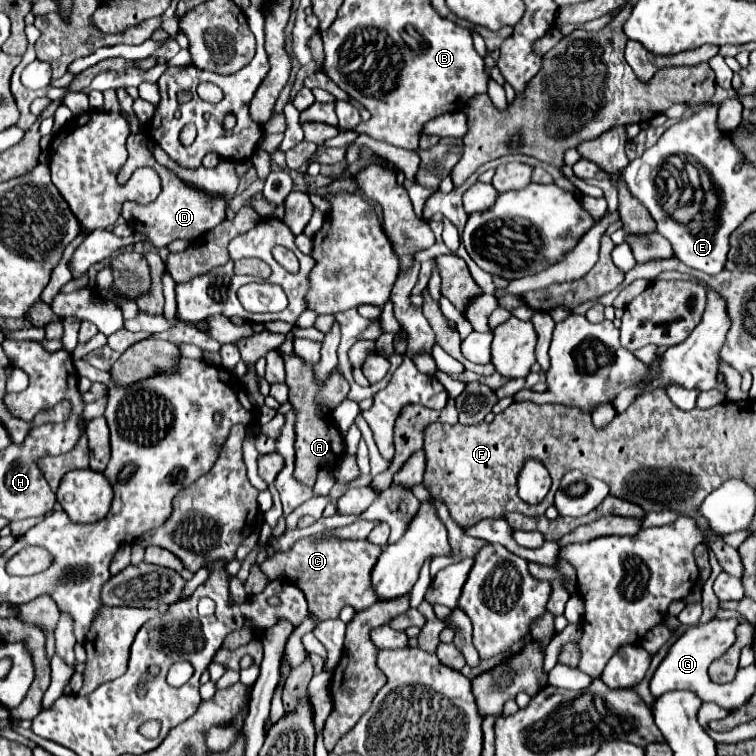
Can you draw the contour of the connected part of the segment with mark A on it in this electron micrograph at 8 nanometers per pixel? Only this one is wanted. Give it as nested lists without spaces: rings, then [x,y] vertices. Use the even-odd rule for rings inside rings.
[[[294,352],[292,354],[282,354],[282,358],[284,358],[284,364],[286,364],[286,384],[290,386],[290,404],[292,404],[294,412],[296,412],[296,424],[294,424],[294,430],[296,430],[296,442],[294,442],[294,448],[296,448],[296,468],[294,468],[294,478],[300,484],[304,484],[304,486],[314,486],[318,472],[324,470],[324,468],[338,466],[338,462],[346,454],[344,438],[342,438],[342,434],[340,434],[340,430],[334,424],[330,414],[348,396],[350,384],[340,374],[338,366],[320,384],[314,378],[314,366],[316,364],[306,364]],[[316,406],[320,406],[326,412],[326,416],[318,414]]]

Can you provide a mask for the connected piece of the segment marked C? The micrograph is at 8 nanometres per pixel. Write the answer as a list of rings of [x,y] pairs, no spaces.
[[[308,536],[298,540],[290,550],[278,552],[260,564],[260,570],[268,580],[284,578],[296,584],[308,602],[308,612],[314,622],[338,618],[344,606],[352,606],[356,612],[370,608],[378,598],[372,586],[366,586],[370,572],[380,556],[382,548],[368,540],[342,540],[336,536]]]

